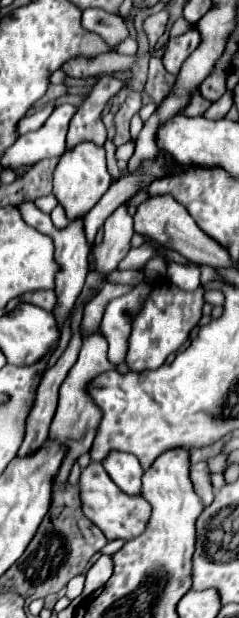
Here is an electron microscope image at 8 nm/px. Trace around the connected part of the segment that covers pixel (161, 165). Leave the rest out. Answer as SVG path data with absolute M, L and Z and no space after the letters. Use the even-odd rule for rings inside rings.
M156 156L152 160L144 160L134 172L122 176L120 180L116 180L110 190L104 194L104 198L100 198L100 202L94 206L94 210L90 210L90 214L86 214L84 218L84 234L86 234L86 242L92 244L94 236L98 232L98 228L104 224L104 220L124 202L128 202L130 198L134 198L136 194L148 190L148 186L160 178L168 178L174 174L182 174L190 168L218 168L218 166L198 166L198 164L176 164L174 160L168 160L166 156Z

